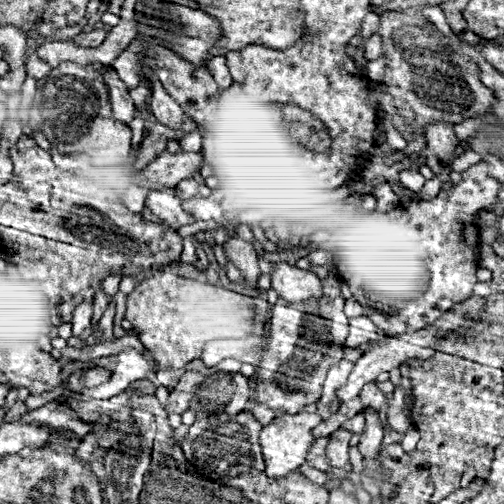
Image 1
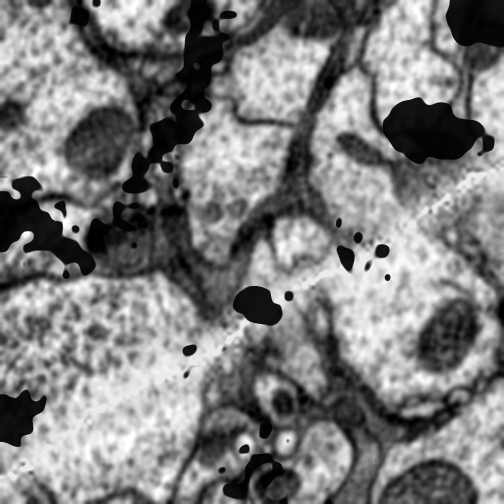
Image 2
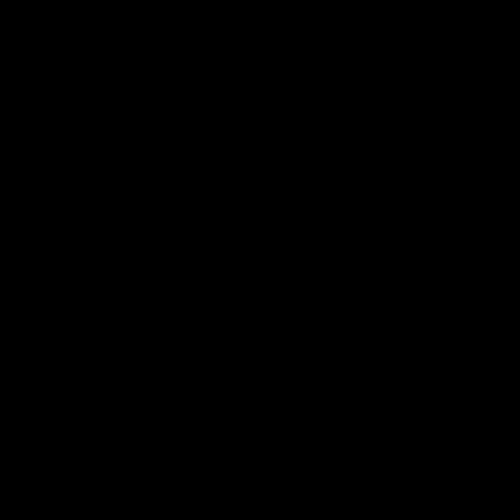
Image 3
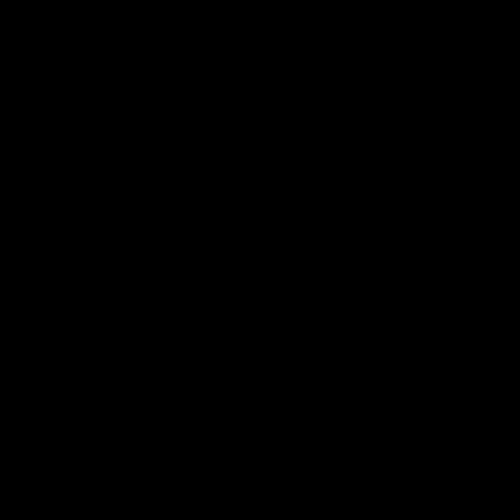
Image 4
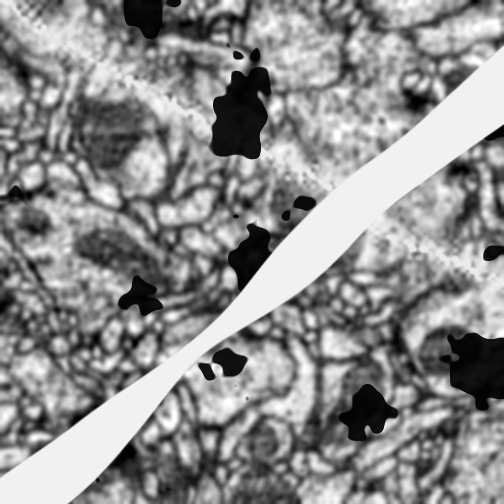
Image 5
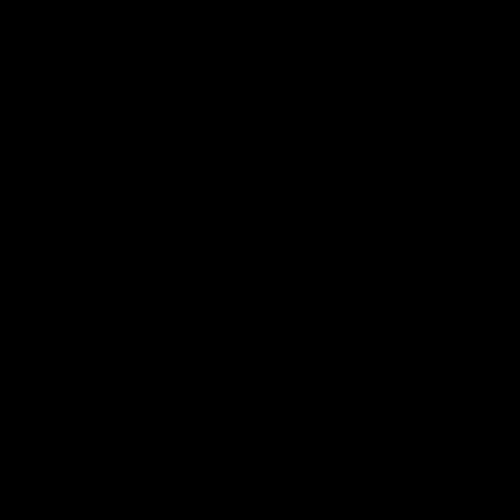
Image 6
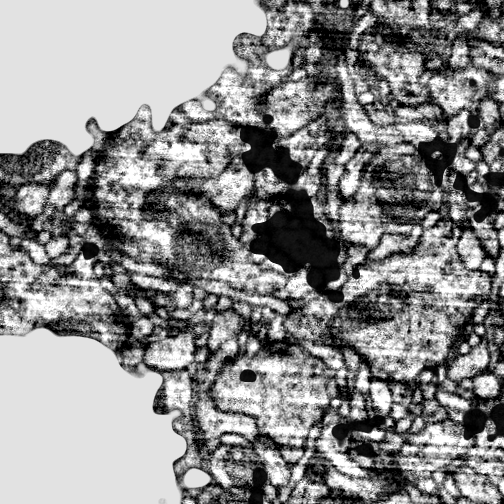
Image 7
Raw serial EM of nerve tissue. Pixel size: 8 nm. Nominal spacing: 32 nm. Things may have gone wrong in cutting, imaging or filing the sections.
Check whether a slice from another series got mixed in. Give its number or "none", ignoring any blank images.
2

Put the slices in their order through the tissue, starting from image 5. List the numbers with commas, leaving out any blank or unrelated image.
5, 7, 1

